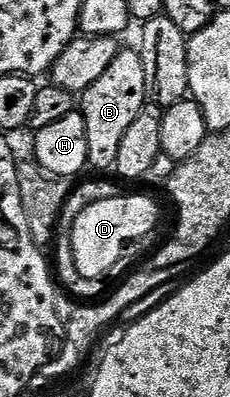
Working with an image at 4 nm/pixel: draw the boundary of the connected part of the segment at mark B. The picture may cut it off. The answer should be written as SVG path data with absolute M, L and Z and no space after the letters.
M123 49L111 63L111 69L95 81L79 95L79 113L87 125L87 157L88 166L94 167L94 172L109 173L117 166L119 144L131 129L135 117L147 106L147 72L145 61L136 50Z

